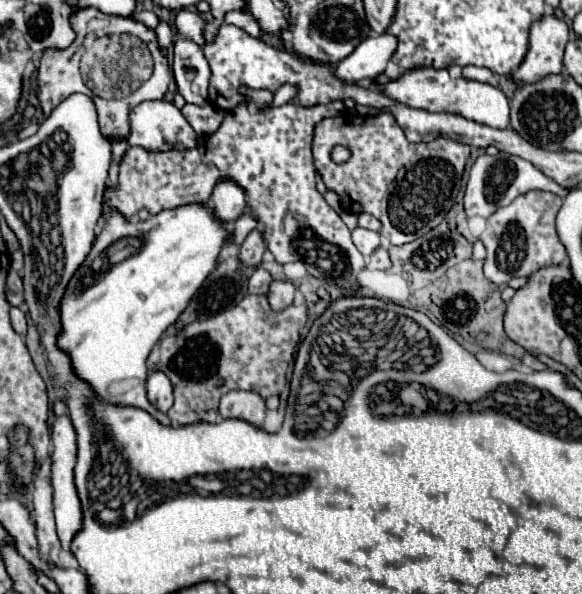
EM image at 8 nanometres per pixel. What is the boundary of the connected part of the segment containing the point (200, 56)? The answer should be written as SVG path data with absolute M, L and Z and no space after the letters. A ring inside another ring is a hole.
M176 39L172 71L178 93L186 99L186 103L206 105L210 67L198 43L190 39Z

